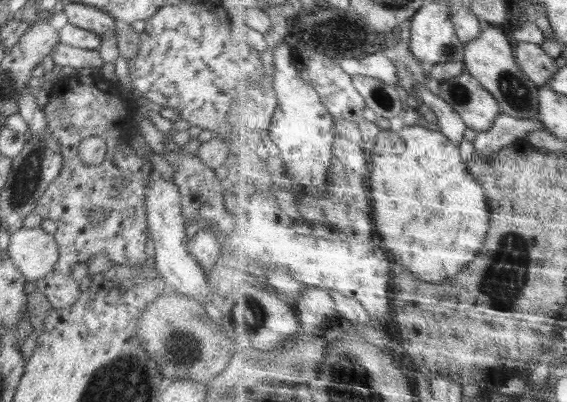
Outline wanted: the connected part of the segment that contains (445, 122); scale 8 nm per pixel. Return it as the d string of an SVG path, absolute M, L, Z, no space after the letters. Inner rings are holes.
M428 88L421 89L418 94L423 98L423 103L436 113L441 132L454 142L461 142L469 127L463 115L458 113L444 98L432 93Z

